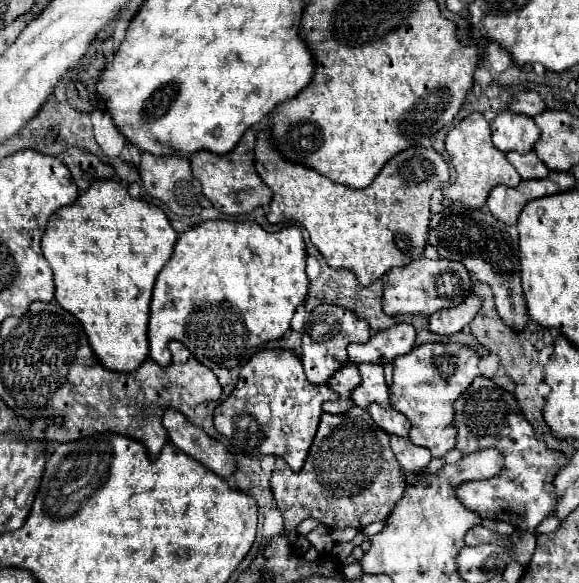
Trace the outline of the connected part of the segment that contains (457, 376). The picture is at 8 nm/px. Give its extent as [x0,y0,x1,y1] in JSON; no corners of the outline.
[391,342,481,458]

